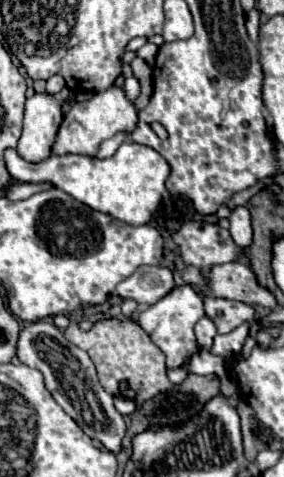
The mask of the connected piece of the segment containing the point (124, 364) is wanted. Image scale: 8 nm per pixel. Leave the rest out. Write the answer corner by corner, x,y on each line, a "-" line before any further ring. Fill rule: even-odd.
102,318
98,322
94,322
94,326
88,332
82,332
78,328
78,324
72,320
70,326
64,330
66,338
76,344
78,348
86,350
88,356
92,358
96,370
98,370
98,380
102,384
102,388
112,394
118,396
120,394
120,384
126,382
130,390
134,390
132,402
136,406
142,406
146,400
154,398
156,394
160,394
162,390
168,390
172,384
166,376
166,364
164,364
164,354
158,346
154,346
150,342
150,336
138,326
138,322
126,318
126,320
118,320
118,318

